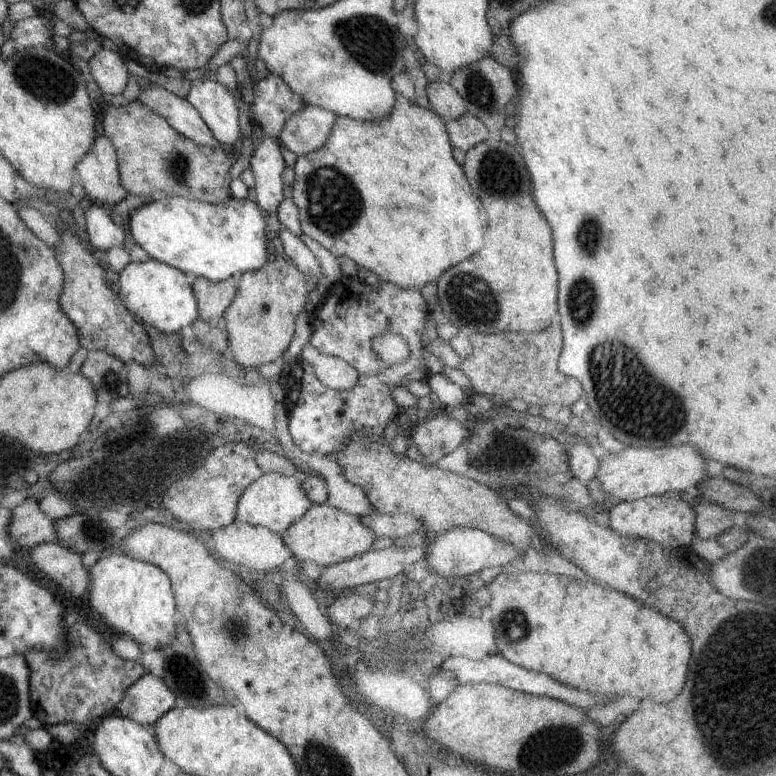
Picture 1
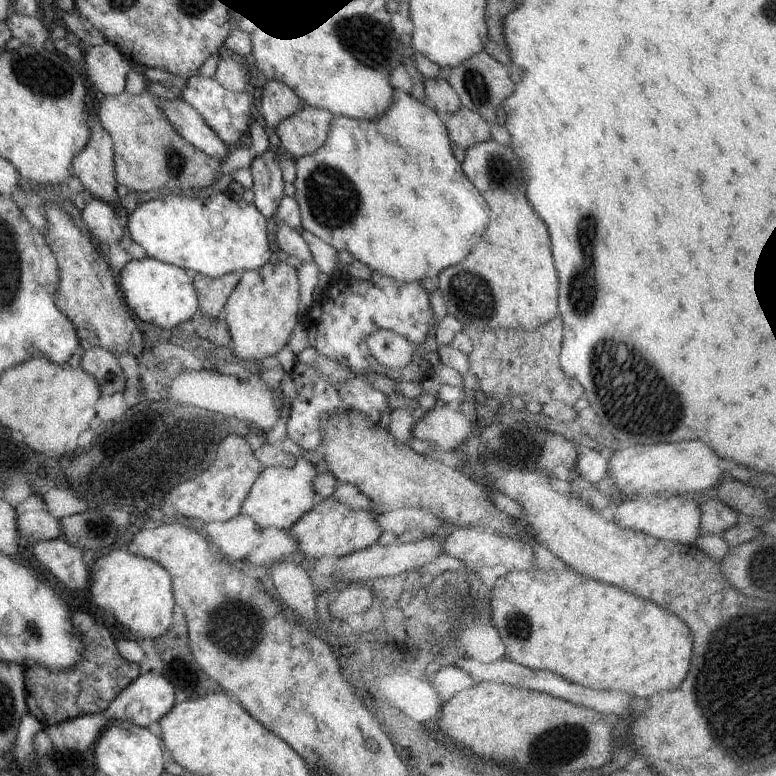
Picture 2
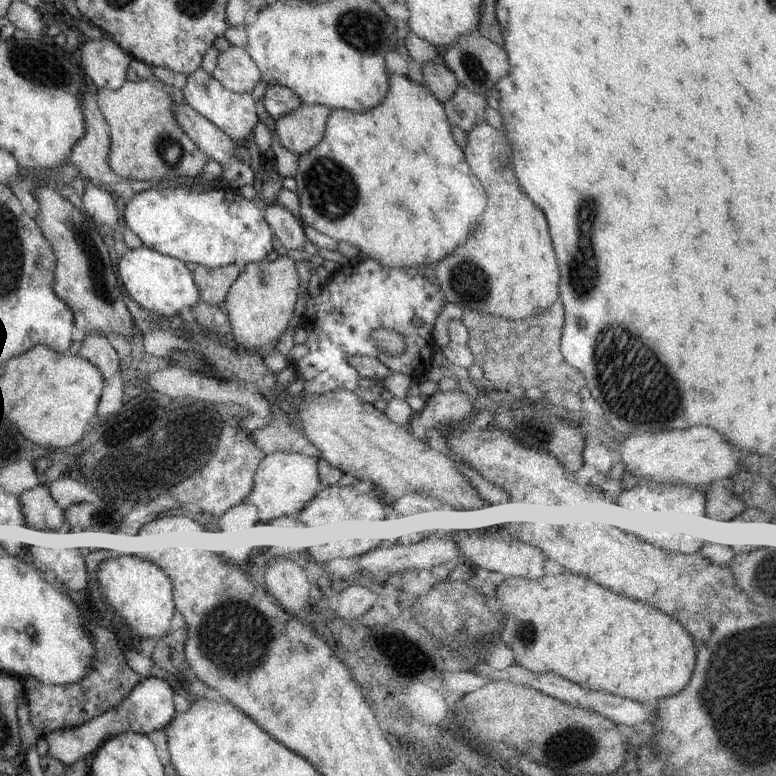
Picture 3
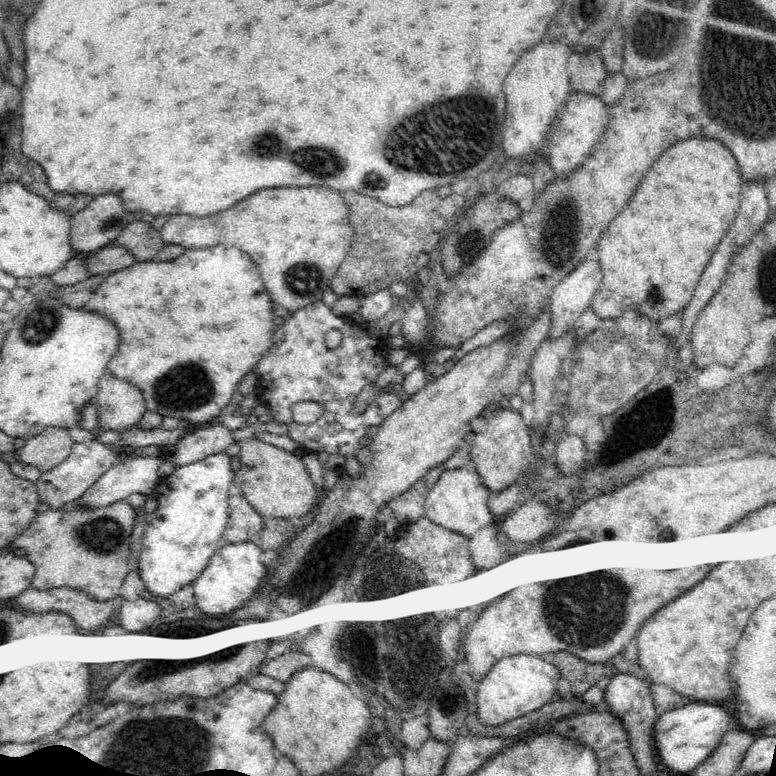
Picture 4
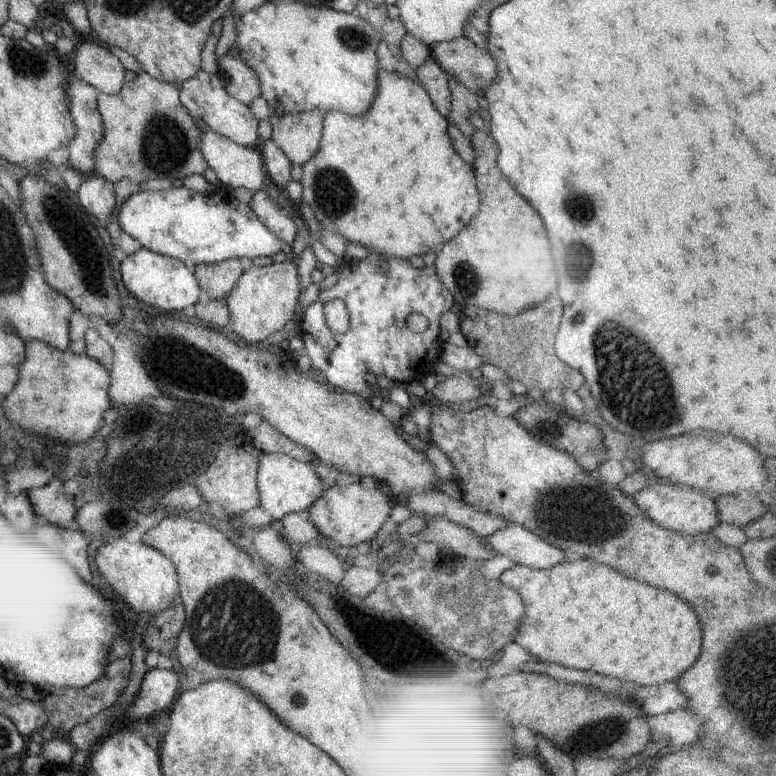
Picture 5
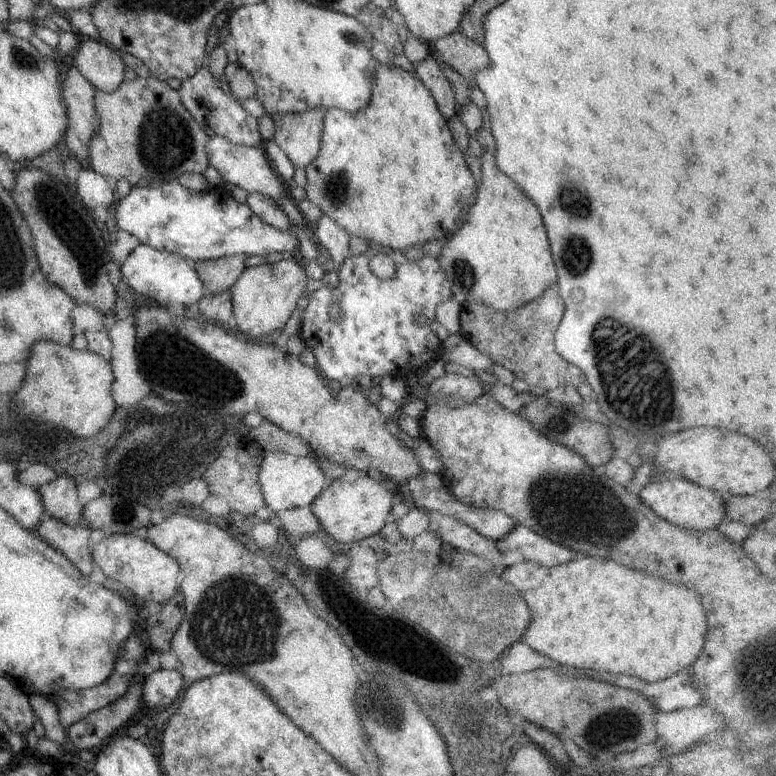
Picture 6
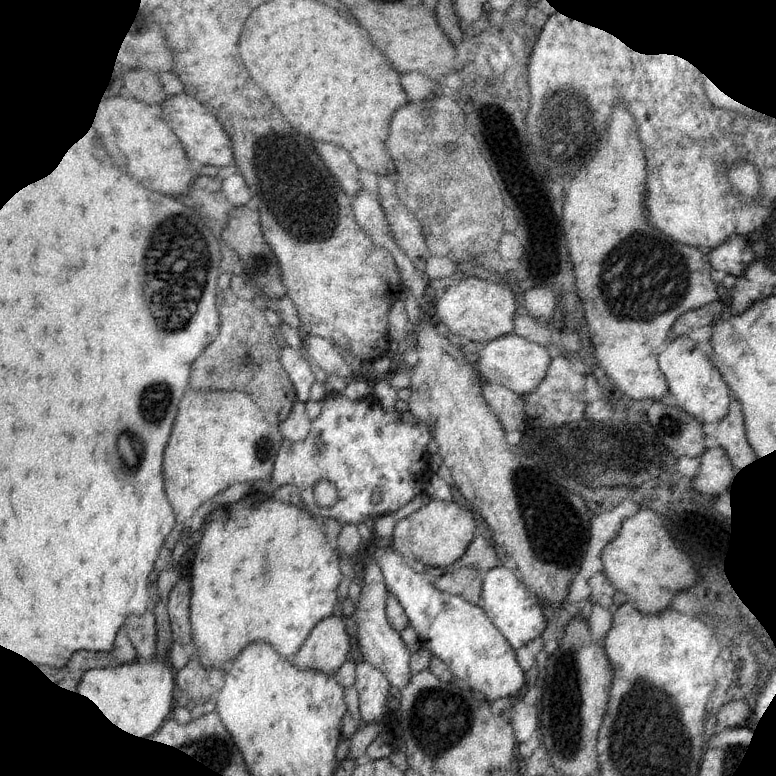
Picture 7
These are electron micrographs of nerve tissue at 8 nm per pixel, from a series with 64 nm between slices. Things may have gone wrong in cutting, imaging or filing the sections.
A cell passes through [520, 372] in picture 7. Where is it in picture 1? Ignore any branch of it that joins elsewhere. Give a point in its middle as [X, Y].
[272, 501]

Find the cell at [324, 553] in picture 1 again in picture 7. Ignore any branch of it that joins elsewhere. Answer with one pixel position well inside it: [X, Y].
[481, 310]

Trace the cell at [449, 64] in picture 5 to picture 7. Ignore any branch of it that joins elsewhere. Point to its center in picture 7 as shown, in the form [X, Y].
[142, 630]

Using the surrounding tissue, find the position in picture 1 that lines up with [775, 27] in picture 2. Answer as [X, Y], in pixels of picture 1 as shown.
[775, 27]

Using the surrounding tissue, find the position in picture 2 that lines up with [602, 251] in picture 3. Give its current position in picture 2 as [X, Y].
[602, 261]

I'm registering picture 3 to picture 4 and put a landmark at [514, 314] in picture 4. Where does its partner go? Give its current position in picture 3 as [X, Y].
[484, 487]

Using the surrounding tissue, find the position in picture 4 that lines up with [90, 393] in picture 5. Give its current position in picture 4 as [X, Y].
[321, 684]

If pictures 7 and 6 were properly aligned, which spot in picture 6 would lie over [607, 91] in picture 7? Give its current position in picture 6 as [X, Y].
[367, 757]

